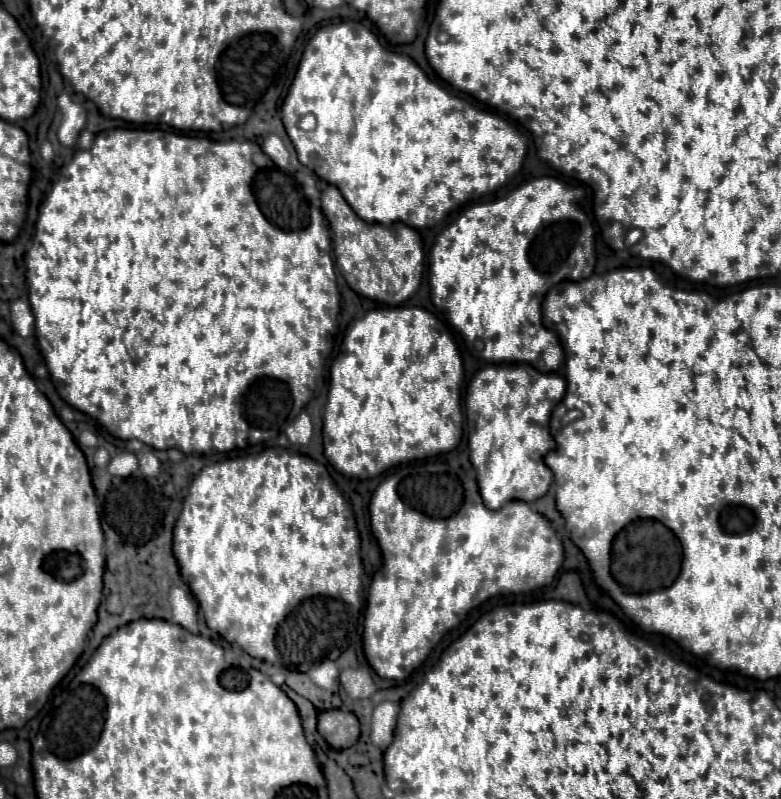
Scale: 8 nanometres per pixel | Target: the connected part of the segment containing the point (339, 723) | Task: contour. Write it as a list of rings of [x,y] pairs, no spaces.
[[[326,710],[318,714],[318,732],[334,748],[350,748],[360,736],[360,724],[352,712]]]

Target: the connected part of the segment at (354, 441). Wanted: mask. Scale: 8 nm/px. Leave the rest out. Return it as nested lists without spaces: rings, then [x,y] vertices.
[[[380,308],[356,320],[330,366],[330,392],[324,412],[324,456],[344,476],[368,480],[396,464],[450,452],[462,437],[462,360],[446,326],[422,308]]]

